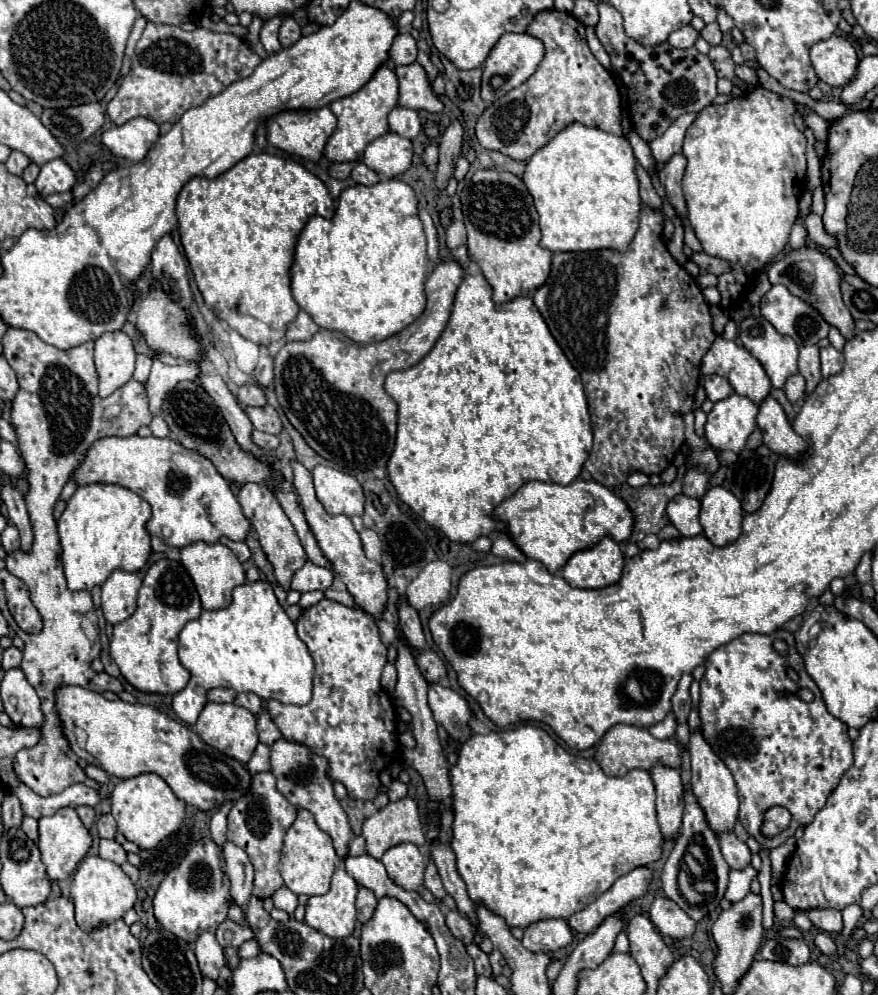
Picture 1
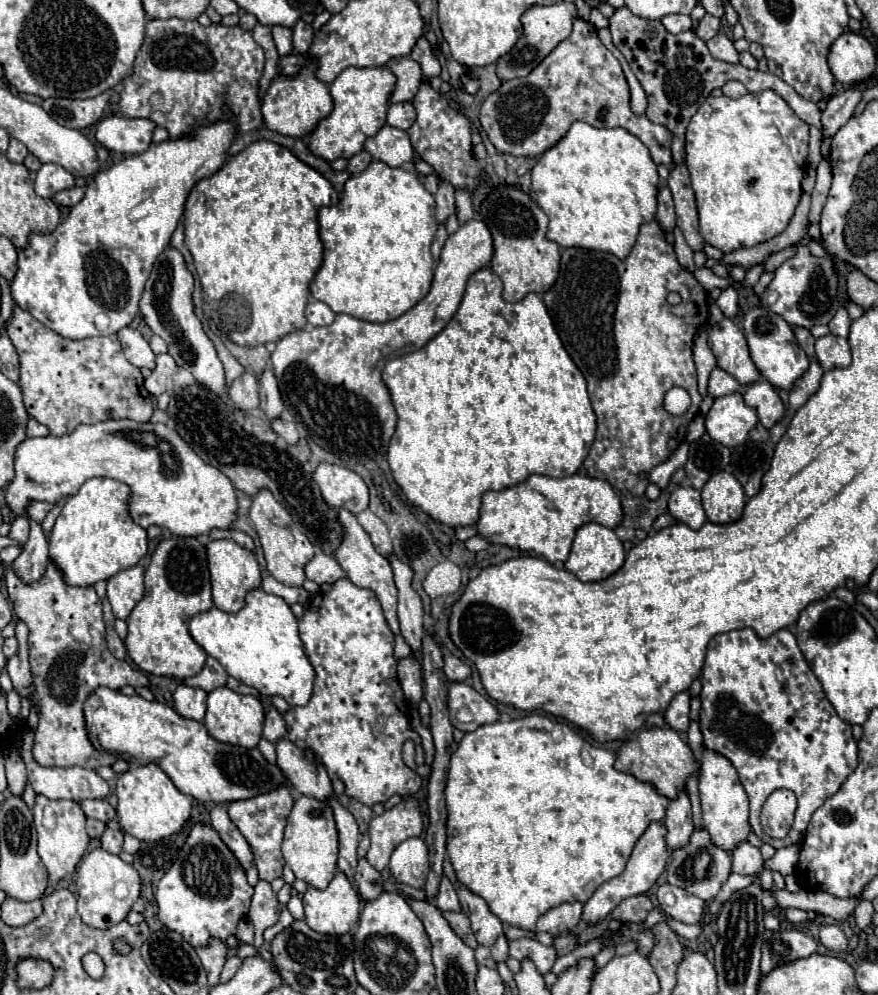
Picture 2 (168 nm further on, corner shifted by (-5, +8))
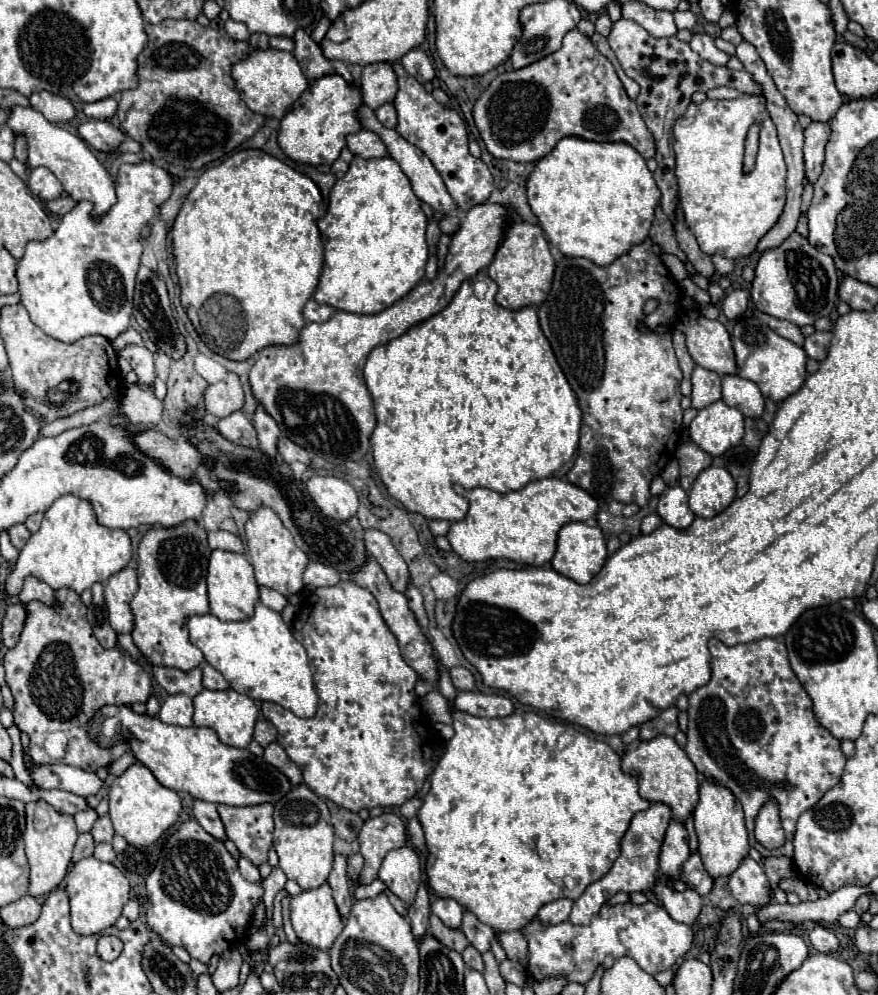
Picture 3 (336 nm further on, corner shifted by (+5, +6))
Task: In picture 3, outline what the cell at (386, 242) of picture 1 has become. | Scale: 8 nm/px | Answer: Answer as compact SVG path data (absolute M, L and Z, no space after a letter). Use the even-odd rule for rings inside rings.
M355 157L349 171L333 185L329 209L317 227L323 241L324 265L313 299L321 305L375 315L403 299L425 277L427 217L409 179L391 157Z

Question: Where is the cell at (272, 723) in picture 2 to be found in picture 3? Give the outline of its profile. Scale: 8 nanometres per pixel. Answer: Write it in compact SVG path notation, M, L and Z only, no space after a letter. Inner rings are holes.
M259 719L257 725L255 725L255 735L253 735L253 739L255 739L261 747L267 747L269 743L275 741L275 737L277 737L275 727L273 727L267 719Z

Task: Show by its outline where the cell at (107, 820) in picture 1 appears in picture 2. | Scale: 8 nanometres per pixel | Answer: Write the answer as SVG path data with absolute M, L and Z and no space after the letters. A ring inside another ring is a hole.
M85 799L85 801L79 801L79 805L87 817L95 817L103 823L115 817L115 809L105 799Z

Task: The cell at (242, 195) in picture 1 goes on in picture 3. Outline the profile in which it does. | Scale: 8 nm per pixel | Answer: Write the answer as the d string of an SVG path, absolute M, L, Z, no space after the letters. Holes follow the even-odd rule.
M261 149L237 151L199 177L171 227L171 239L181 303L211 351L243 361L267 345L291 345L297 341L305 325L301 309L311 299L323 269L323 241L317 219L327 209L321 199L317 185L307 175L297 173Z

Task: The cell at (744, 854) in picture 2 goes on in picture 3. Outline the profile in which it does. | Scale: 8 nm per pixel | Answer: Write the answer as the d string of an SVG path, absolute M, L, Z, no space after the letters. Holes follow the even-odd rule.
M745 857L743 863L729 875L729 889L739 903L765 905L769 901L769 881L759 863Z

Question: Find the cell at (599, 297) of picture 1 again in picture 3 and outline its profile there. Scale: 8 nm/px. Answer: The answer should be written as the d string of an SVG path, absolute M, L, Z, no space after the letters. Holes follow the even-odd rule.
M647 237L607 267L599 267L589 259L563 257L563 261L557 263L553 287L547 299L537 307L541 329L551 343L569 385L577 393L579 407L583 411L579 451L567 479L577 487L583 487L603 505L609 501L623 501L645 507L651 497L651 479L675 457L683 419L683 409L679 405L683 397L679 391L683 375L671 345L671 331L685 315L681 299L683 291L679 283L653 253L653 241ZM647 299L659 301L659 309L649 315L643 311ZM641 323L645 323L649 331L641 333ZM659 325L665 325L667 331L659 333Z

